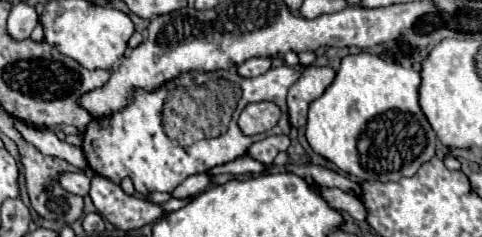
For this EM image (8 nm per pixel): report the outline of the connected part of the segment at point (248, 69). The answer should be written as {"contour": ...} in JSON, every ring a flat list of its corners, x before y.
{"contour":[[250,58,244,64,240,64,236,72,242,78,254,78,254,76,260,76,260,74,264,74,268,70,270,70,270,60,268,58]]}

